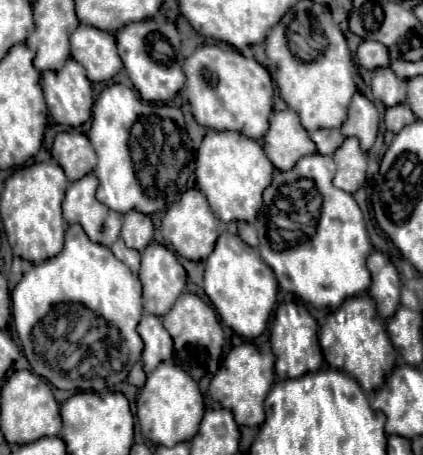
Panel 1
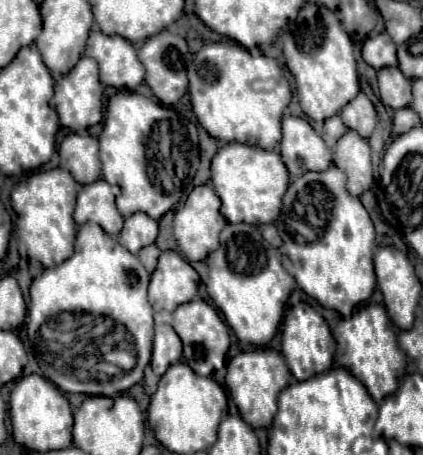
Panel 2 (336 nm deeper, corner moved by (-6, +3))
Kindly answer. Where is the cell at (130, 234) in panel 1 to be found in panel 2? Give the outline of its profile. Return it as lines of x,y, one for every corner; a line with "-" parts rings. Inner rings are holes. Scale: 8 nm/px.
134,213
124,221
124,229
118,237
118,243
126,247
132,255
138,255
138,251
146,245
152,245
158,237
158,221
150,219
146,213

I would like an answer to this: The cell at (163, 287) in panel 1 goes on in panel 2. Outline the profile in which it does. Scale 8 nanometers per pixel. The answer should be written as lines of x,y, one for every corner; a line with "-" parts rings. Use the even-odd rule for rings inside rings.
164,251
150,277
148,301
154,311
172,313
178,305
190,301
198,289
198,273
176,251

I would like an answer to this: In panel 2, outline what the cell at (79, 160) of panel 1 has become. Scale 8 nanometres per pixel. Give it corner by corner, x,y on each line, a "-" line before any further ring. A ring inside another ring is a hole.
70,133
60,143
60,167
70,171
74,179
82,185
92,183
100,177
100,159
98,159
98,139
92,135

